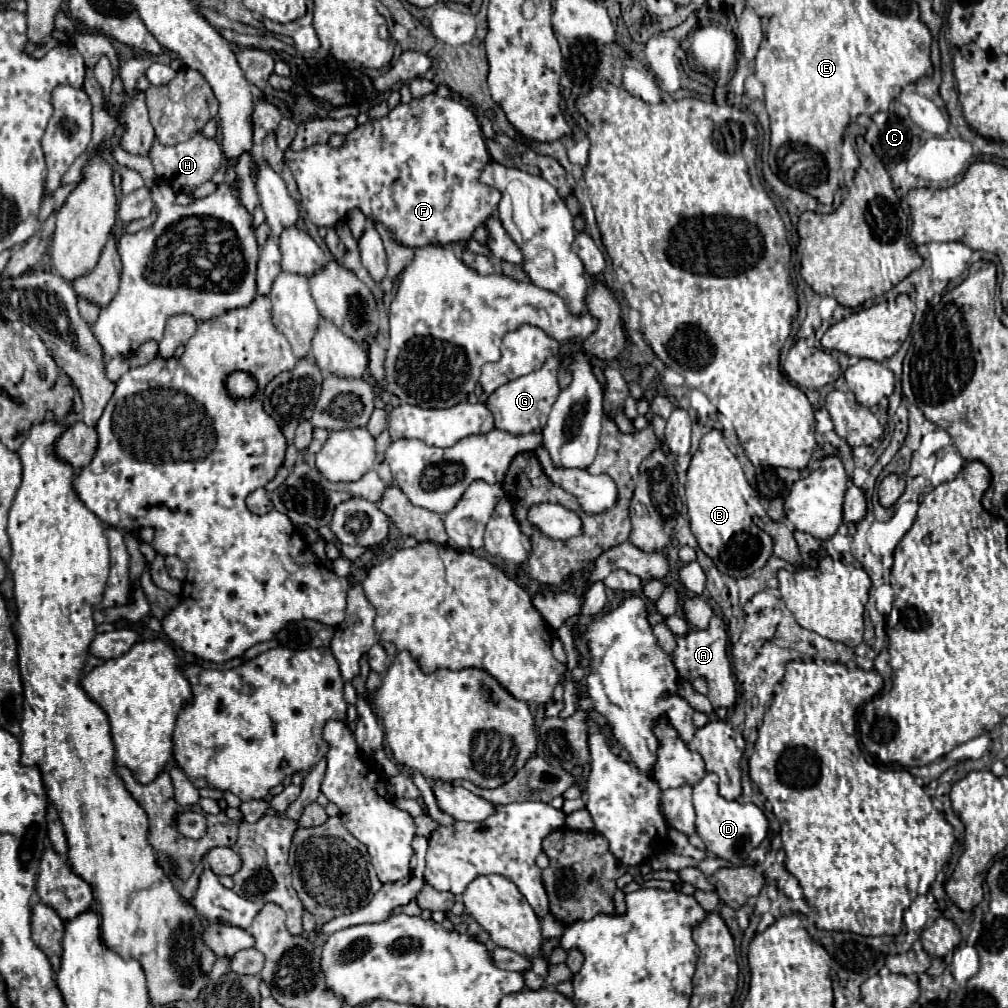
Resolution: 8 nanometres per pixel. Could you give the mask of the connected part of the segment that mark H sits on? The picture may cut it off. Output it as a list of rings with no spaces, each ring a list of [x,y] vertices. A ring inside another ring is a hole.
[[[202,133],[194,135],[190,141],[178,143],[178,145],[162,145],[158,139],[154,139],[154,145],[150,147],[150,161],[154,163],[154,171],[156,171],[156,181],[158,183],[166,183],[174,189],[174,193],[186,193],[192,191],[196,187],[200,187],[202,183],[210,181],[212,175],[216,173],[216,169],[222,163],[222,147],[216,139],[208,139]]]

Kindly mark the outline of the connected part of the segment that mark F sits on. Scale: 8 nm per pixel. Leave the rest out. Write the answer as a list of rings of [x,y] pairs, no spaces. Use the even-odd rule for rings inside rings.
[[[430,93],[422,99],[412,99],[410,103],[400,103],[396,105],[386,117],[382,119],[376,119],[376,121],[368,121],[364,125],[358,125],[352,133],[348,133],[346,137],[346,145],[340,147],[340,149],[332,149],[330,145],[312,145],[308,149],[302,149],[302,151],[286,151],[284,153],[284,159],[286,159],[286,165],[290,167],[296,183],[298,183],[298,189],[300,189],[300,203],[302,207],[306,209],[308,213],[308,219],[316,225],[316,227],[334,227],[336,221],[340,217],[346,217],[346,213],[354,207],[360,207],[364,211],[364,215],[370,219],[370,221],[382,221],[392,237],[396,241],[400,241],[402,245],[410,245],[410,247],[422,247],[422,245],[430,245],[430,243],[438,243],[438,245],[450,245],[450,243],[456,243],[456,241],[462,241],[462,239],[468,239],[472,237],[474,229],[478,225],[482,225],[498,207],[498,201],[500,201],[500,191],[490,187],[490,185],[482,185],[478,179],[480,179],[480,173],[482,169],[486,167],[486,163],[490,163],[490,153],[486,149],[486,139],[484,139],[484,133],[482,133],[482,127],[476,119],[476,115],[466,107],[462,105],[460,101],[454,101],[454,99],[444,99],[444,97],[438,97],[436,93]]]

